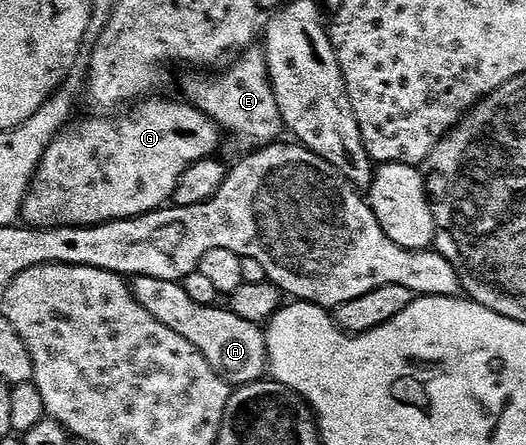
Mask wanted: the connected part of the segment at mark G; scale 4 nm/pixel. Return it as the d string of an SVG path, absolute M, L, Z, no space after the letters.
M186 100L151 101L132 105L118 116L91 116L95 118L87 118L79 123L76 121L58 134L53 144L49 144L45 156L41 156L41 164L23 201L22 221L31 228L102 226L104 222L140 218L142 214L164 209L175 197L181 172L197 164L197 160L210 158L216 153L221 131L214 120L205 116L205 112Z

